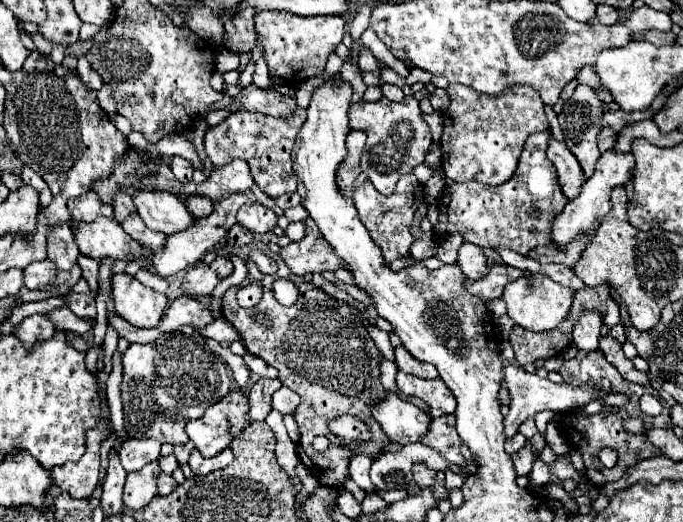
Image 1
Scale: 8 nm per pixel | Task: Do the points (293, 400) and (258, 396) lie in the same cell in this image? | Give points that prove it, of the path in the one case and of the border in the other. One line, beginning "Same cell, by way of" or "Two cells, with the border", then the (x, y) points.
Two cells, with the border (273, 410), (272, 396), (277, 392), (277, 389), (280, 389), (282, 386)

